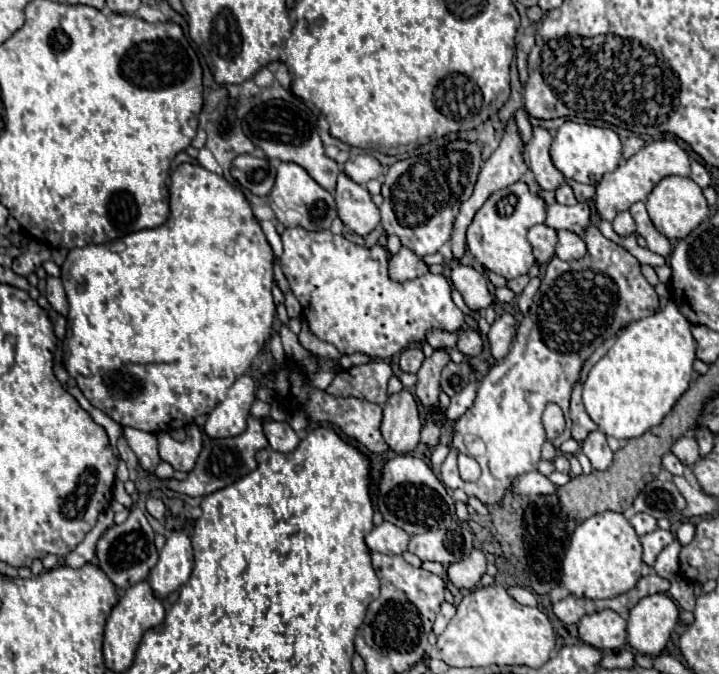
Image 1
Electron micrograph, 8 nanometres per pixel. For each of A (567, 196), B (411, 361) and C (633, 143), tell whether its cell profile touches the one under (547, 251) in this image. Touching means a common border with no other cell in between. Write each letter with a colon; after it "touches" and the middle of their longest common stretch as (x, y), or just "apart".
A: apart
B: apart
C: apart

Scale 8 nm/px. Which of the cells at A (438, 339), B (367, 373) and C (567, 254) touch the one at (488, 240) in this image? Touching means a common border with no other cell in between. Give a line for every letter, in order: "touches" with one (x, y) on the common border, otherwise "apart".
A: apart
B: apart
C: apart

